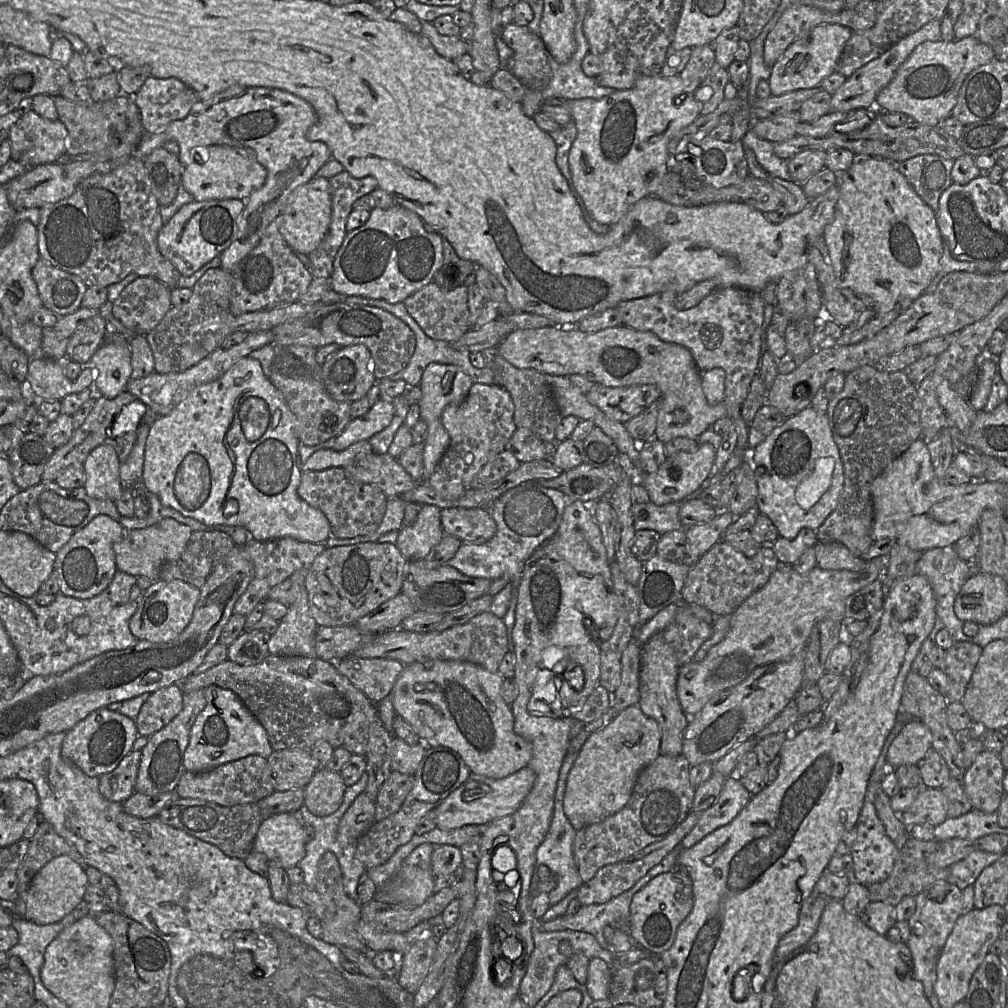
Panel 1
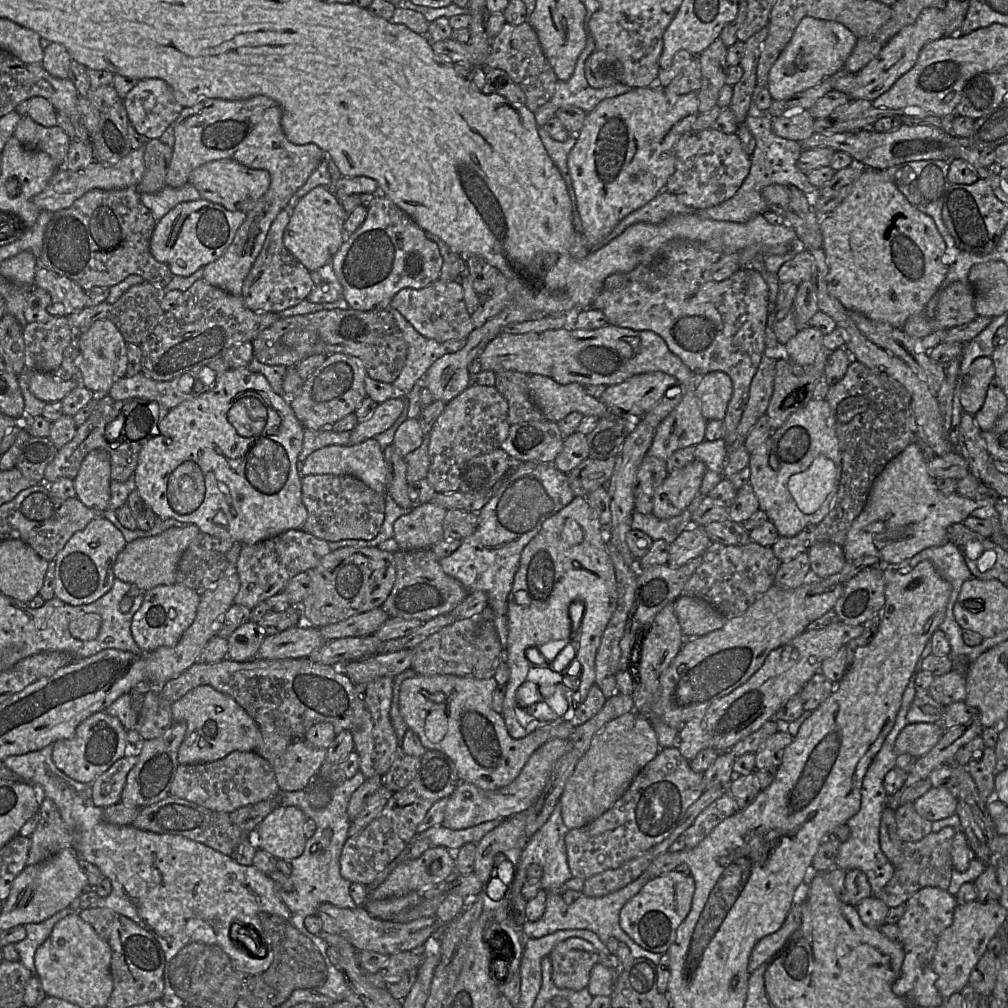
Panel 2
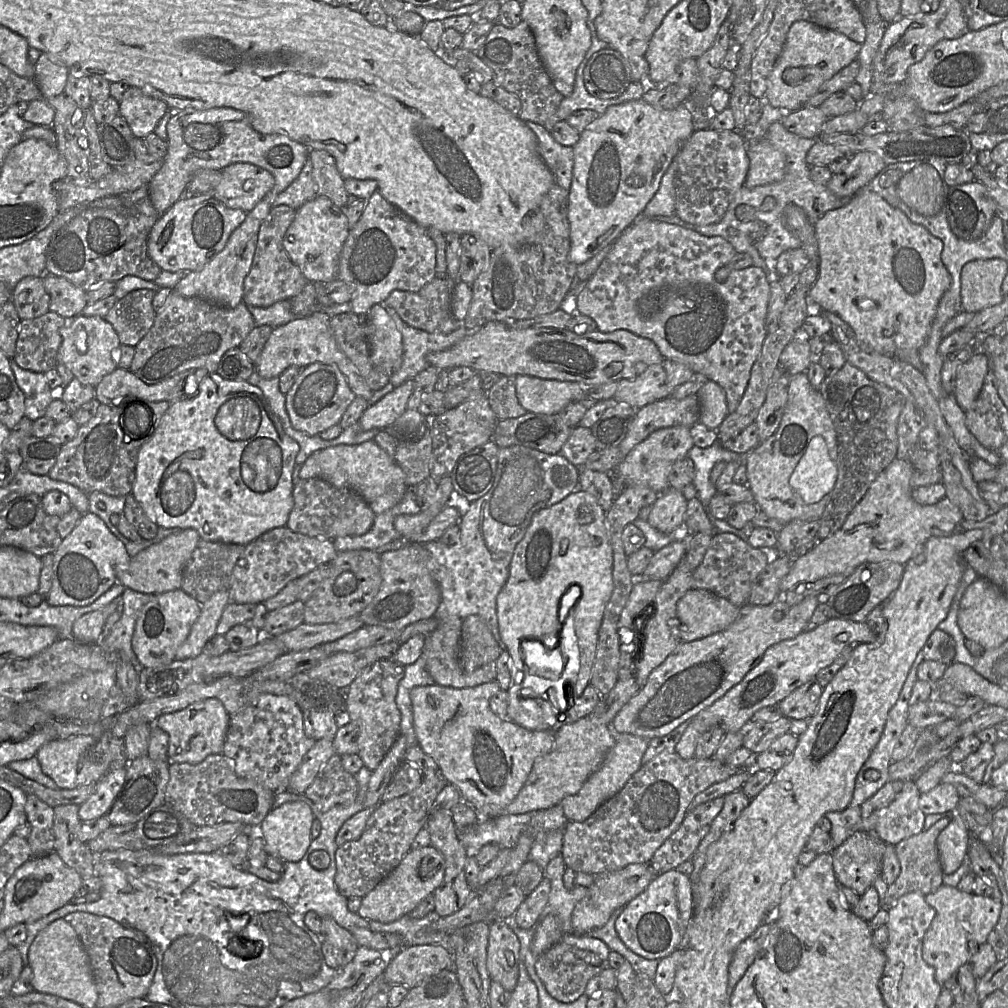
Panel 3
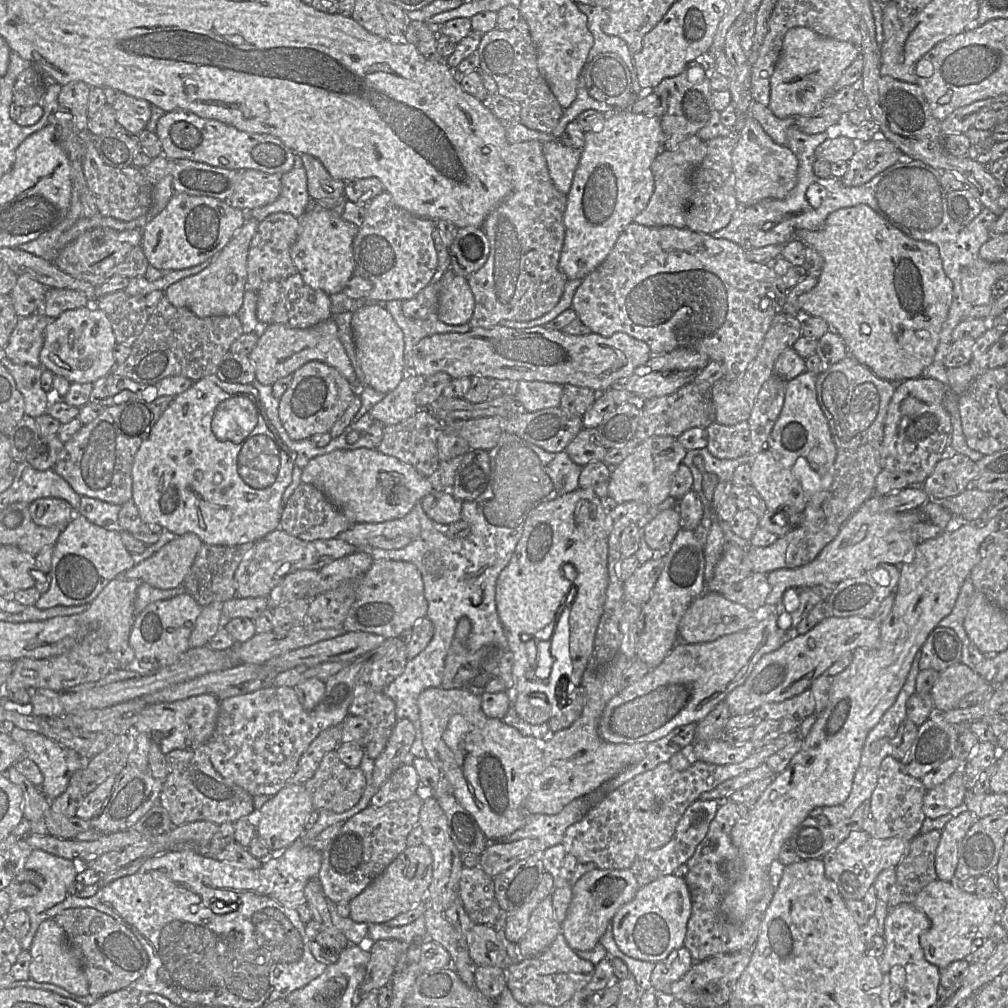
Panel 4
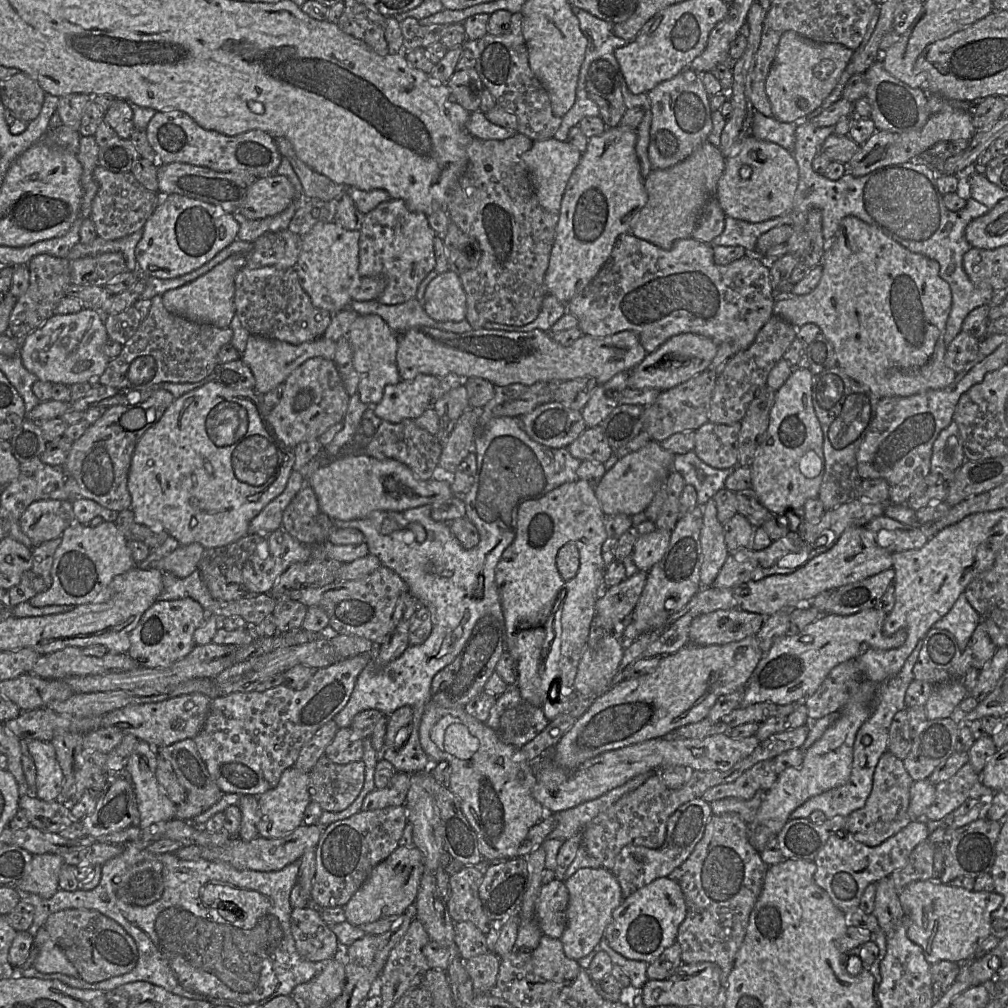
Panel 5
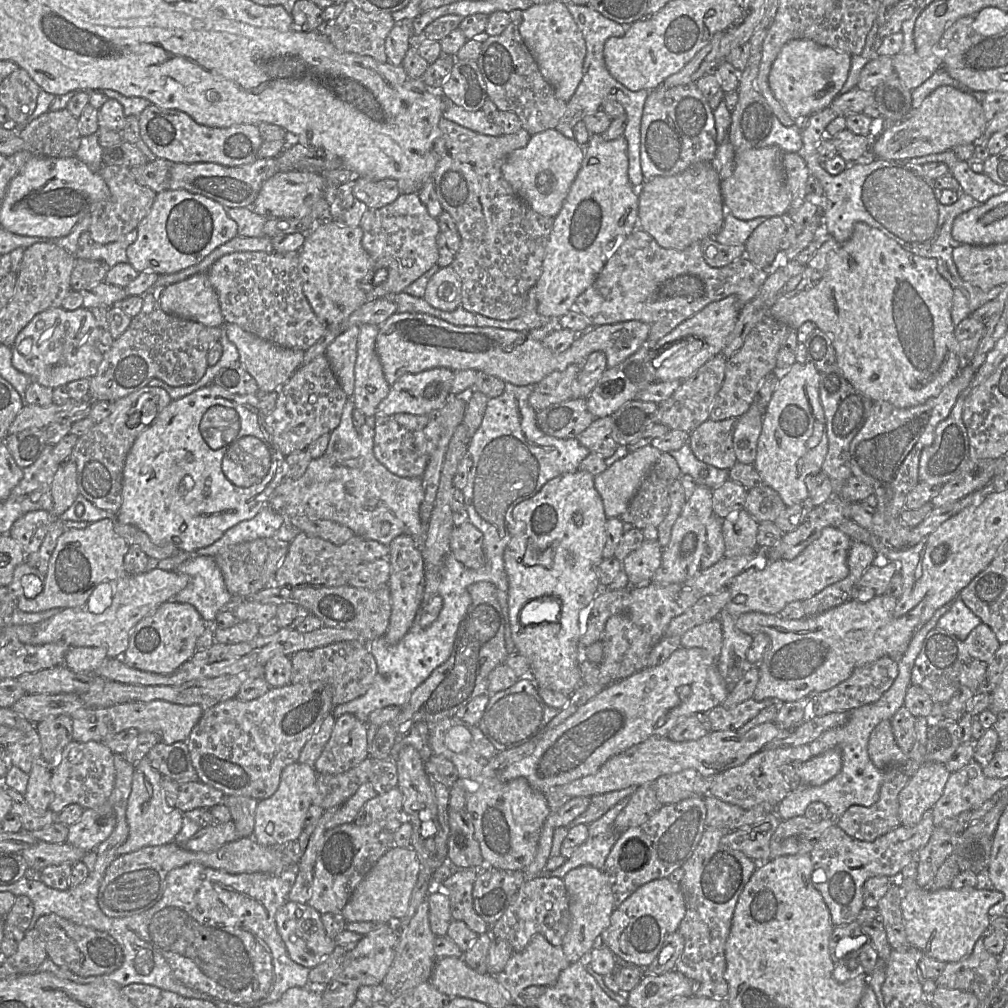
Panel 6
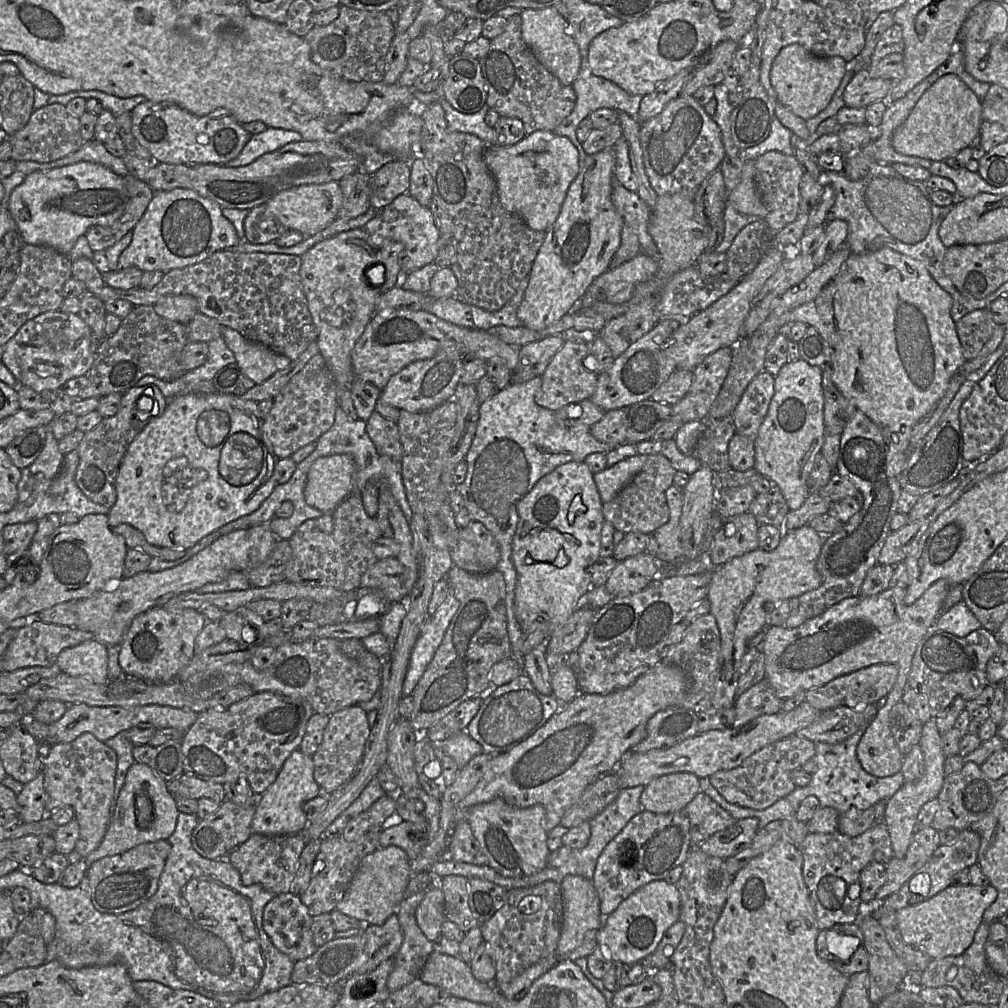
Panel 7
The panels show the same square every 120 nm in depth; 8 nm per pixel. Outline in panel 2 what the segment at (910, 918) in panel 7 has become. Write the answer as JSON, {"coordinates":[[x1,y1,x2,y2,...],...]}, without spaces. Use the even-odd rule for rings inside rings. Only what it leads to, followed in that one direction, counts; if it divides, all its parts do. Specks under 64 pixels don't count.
{"coordinates":[[977,900,955,907,953,922,938,937,931,969,938,975,935,988,944,1000,958,993,968,985,971,971,987,950,989,941,999,934,1006,918,1006,910,999,901,979,902]]}

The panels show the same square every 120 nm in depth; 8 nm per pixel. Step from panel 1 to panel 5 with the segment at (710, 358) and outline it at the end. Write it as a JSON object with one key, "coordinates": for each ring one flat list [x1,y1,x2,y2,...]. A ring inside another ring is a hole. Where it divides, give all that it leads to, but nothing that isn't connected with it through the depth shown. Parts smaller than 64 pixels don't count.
{"coordinates":[[621,234,612,253,596,277,567,304,567,312,578,319,584,335,605,337,622,331,635,332,647,353,656,351,673,336,693,333,710,338,718,346,729,343,735,352,748,348,773,315,776,293,772,287,769,263,748,253,727,265,714,262,712,243,694,238,677,240,670,250,635,236]]}

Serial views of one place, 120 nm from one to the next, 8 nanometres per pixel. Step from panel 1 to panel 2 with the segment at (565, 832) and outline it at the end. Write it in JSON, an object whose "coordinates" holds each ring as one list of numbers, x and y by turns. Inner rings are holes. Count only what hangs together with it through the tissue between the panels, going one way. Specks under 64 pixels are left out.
{"coordinates":[[561,803,555,805,552,814,548,820,539,828,536,833,528,840,524,847,517,868,515,868,514,880,511,888,507,889,504,896,507,896,509,905,509,917,517,925,523,925,527,919,525,916,525,907,527,900,521,895,521,889,524,883,528,880,527,869,531,864,539,865,543,870,543,875,540,879,542,889,546,892,557,892,558,889,573,876,570,872,567,863,567,854,565,847,565,835,569,829,562,820]]}

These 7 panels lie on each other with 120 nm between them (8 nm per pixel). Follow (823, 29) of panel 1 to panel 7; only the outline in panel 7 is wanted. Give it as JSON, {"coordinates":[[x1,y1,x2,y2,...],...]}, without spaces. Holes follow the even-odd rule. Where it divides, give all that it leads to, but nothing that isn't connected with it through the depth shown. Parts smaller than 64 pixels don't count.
{"coordinates":[[800,44,783,47,770,70,770,81,778,101,795,115,808,120,819,114,830,103,846,72,846,61,840,56,816,57]]}

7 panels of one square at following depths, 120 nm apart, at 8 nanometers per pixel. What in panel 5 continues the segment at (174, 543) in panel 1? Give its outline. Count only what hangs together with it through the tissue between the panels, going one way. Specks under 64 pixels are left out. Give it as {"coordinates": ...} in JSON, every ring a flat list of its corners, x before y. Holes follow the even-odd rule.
{"coordinates":[[199,543,179,545,176,550,158,562,157,568,178,578,185,578,197,569,204,549]]}

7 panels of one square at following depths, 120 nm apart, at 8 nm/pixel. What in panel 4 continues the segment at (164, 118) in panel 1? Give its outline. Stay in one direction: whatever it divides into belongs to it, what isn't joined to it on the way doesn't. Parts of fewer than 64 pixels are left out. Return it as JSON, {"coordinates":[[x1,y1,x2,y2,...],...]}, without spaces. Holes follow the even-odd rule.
{"coordinates":[[121,93,112,108,115,111,116,122,131,134,138,136,147,126,152,105,146,100]]}

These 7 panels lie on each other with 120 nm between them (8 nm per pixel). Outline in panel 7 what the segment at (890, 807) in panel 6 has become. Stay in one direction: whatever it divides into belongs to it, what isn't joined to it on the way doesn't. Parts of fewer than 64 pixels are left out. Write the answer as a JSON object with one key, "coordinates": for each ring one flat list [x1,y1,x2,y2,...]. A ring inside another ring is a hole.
{"coordinates":[[879,801,866,810,851,807,846,813,840,815,839,831,850,837,857,837,884,823,887,801]]}

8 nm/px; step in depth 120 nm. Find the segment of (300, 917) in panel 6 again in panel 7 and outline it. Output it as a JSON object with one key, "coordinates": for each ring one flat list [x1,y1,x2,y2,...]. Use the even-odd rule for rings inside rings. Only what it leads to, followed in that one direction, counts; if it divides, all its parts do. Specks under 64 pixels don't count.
{"coordinates":[[290,892,276,895,267,903,262,925,277,949,300,961,318,949,311,932,312,919,300,897]]}

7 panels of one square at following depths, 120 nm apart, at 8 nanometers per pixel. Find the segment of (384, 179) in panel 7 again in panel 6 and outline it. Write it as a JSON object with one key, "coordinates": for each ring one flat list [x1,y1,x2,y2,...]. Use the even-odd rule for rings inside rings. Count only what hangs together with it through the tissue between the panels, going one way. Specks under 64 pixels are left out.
{"coordinates":[[362,177,356,180,353,194,370,210,376,210,393,203,400,191,394,179,369,180]]}

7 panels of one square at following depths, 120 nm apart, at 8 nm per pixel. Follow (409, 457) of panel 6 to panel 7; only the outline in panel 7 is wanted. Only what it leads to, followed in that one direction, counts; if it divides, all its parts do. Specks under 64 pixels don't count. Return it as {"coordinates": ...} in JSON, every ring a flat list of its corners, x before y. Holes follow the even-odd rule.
{"coordinates":[[374,410,366,421,366,431,380,455,401,461,403,447,400,441,399,429,395,422,384,418]]}

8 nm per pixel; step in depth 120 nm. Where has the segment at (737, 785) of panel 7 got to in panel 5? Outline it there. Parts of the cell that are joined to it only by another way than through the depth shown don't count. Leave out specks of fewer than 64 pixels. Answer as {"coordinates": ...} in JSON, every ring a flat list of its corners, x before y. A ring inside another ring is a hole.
{"coordinates":[[765,760,746,770,732,783,709,788,701,798,708,803,729,797,749,800,760,789,769,791,777,779,778,774,774,771,773,760]]}

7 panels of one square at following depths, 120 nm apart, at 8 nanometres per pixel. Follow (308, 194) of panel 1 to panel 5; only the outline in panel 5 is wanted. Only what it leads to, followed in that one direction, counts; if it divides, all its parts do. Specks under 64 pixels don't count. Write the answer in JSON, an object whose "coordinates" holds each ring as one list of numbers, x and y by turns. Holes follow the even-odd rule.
{"coordinates":[[317,222,301,237,302,248,293,266,300,285,315,307,332,315,345,309,361,279,358,272,360,231,346,230,334,222]]}

